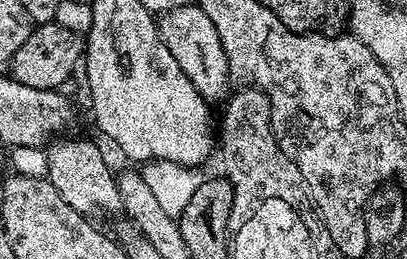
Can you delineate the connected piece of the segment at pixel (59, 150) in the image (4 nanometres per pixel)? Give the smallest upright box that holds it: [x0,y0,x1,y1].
[45,138,121,217]

